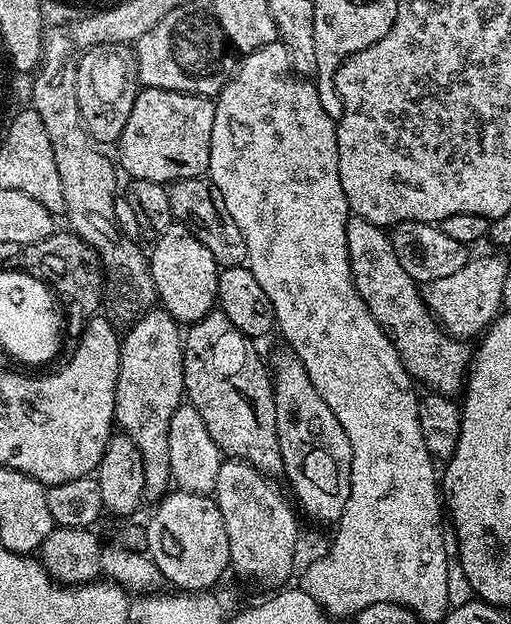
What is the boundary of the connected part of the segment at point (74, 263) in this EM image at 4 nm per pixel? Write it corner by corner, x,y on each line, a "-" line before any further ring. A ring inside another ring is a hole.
55,231
39,243
31,243
21,250
19,265
35,279
44,281
56,294
56,300
64,306
67,333
73,339
80,338
85,325
103,305
105,296
105,272
101,269
101,257
86,241
72,231

